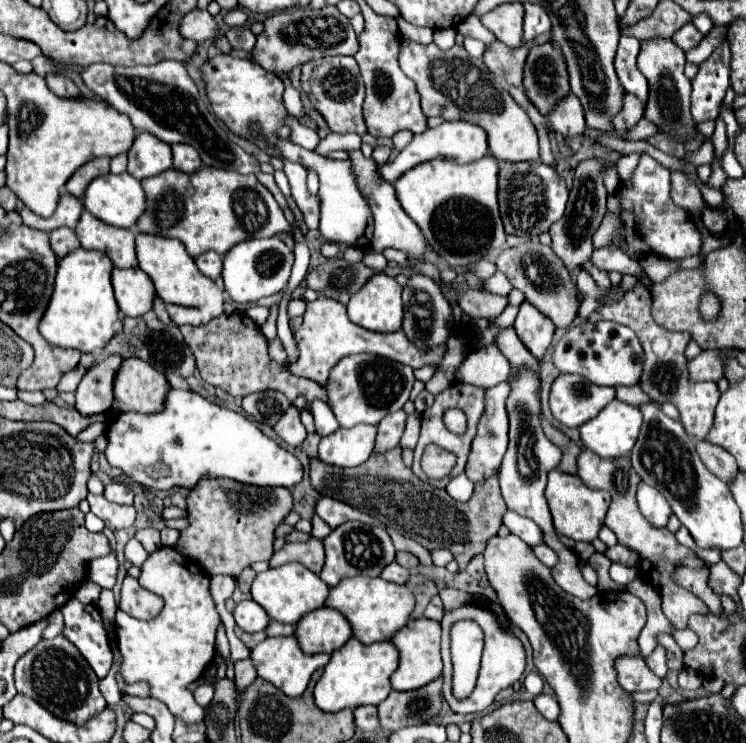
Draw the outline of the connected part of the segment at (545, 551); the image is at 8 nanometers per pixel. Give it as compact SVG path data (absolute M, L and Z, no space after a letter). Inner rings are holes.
M536 545L534 547L534 551L536 551L536 557L544 563L544 565L548 565L548 567L556 567L556 563L558 563L558 559L556 559L556 553L548 547L548 545Z

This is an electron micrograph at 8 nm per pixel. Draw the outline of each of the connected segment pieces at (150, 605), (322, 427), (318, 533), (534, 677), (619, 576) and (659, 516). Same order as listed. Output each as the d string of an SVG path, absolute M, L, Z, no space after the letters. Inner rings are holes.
M126 577L122 583L120 609L136 619L152 619L162 609L162 599L152 591L144 589L134 577Z
M314 399L310 403L310 411L312 411L312 417L314 417L316 433L320 437L326 437L326 435L330 435L330 433L334 433L338 429L338 421L336 421L334 413L330 411L330 407L324 401Z
M314 515L314 519L312 519L312 537L318 539L318 541L324 541L330 531L332 531L332 529L330 529L318 515Z
M532 672L526 676L524 680L524 685L527 691L532 690L533 695L537 696L540 693L540 691L542 691L543 680L538 673Z
M612 563L610 577L612 577L612 581L616 581L620 585L628 585L630 581L636 579L636 569L630 569L630 567L620 565L620 563Z
M640 481L638 485L638 507L654 527L666 527L668 517L672 513L664 495L660 495L656 487L648 487L648 483L644 481Z

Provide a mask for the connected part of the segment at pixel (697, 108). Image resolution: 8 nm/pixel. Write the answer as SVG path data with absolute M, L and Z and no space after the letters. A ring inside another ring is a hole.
M724 41L698 69L698 75L692 79L692 119L694 123L702 121L714 121L720 115L720 105L730 87L730 47Z

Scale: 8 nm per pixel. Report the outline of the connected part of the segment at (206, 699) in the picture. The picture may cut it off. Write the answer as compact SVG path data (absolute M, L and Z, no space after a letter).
M209 684L200 685L194 692L196 702L202 705L203 707L207 707L210 704L209 702L212 700L213 695L214 695L213 685Z

